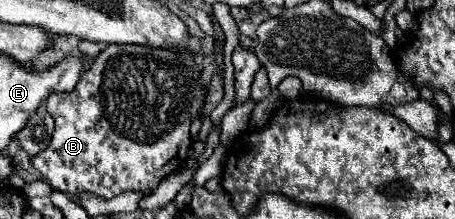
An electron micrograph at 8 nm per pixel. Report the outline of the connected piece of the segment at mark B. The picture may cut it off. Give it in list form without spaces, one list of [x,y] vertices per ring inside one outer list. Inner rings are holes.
[[[107,45],[81,73],[73,91],[47,97],[45,107],[55,119],[55,131],[47,149],[31,159],[33,167],[53,189],[69,195],[91,191],[103,199],[113,199],[123,191],[153,191],[163,177],[175,167],[181,169],[187,161],[189,125],[191,119],[199,117],[207,97],[207,87],[199,85],[199,75],[201,67],[191,53],[145,49],[141,45]]]

